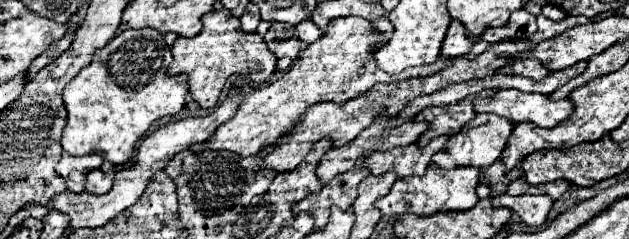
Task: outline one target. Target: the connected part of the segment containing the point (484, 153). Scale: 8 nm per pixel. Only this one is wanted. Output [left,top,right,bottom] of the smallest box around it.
[432,113,514,169]

